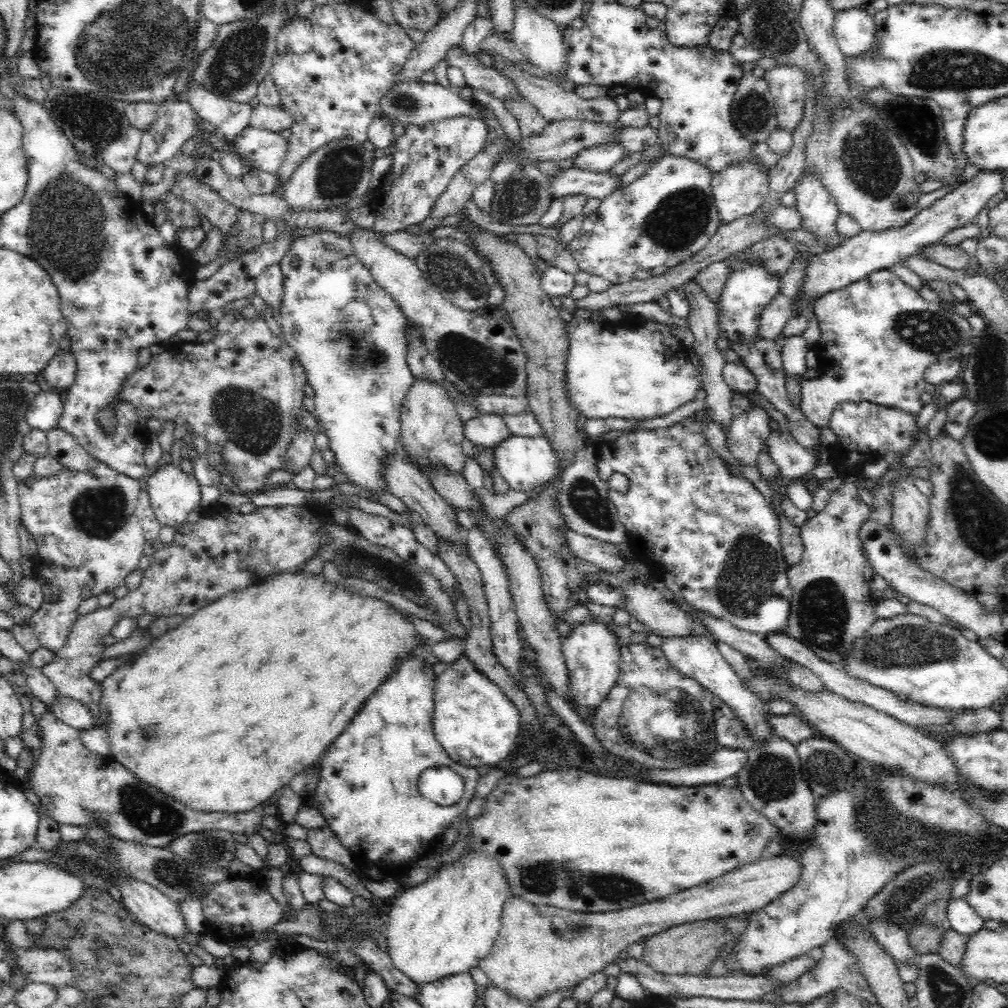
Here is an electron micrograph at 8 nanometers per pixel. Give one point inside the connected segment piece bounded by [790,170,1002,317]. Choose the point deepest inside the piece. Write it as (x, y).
(831, 270)

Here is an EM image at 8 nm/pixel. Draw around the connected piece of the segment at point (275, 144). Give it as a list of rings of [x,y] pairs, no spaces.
[[[246,127],[233,143],[256,170],[275,173],[284,162],[288,146],[287,139],[279,133],[258,127]]]

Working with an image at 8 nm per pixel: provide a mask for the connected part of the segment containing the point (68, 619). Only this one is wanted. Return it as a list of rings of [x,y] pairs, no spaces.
[[[98,461],[86,472],[69,469],[60,476],[43,478],[32,475],[24,479],[18,486],[21,524],[36,540],[37,554],[32,558],[32,577],[43,592],[43,602],[28,625],[41,646],[55,653],[66,642],[68,630],[79,616],[76,610],[80,602],[90,596],[112,592],[114,588],[124,585],[126,577],[134,570],[139,569],[140,559],[144,556],[142,550],[148,540],[135,510],[144,485],[143,481],[119,474]]]

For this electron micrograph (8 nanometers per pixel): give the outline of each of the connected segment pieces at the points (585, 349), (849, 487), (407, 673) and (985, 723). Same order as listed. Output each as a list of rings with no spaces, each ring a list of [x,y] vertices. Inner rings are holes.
[[[572,314],[570,320],[564,321],[564,330],[568,337],[564,366],[566,397],[570,405],[578,410],[578,416],[587,420],[653,419],[674,412],[697,395],[697,367],[688,359],[689,349],[674,340],[666,324],[654,324],[644,318],[632,318],[626,320],[626,324],[606,324],[604,320],[580,318]]]
[[[844,475],[842,485],[838,490],[826,496],[822,512],[819,512],[801,526],[800,539],[802,539],[803,556],[798,565],[787,571],[790,587],[790,610],[786,630],[788,634],[799,640],[802,644],[826,662],[840,662],[842,656],[852,648],[854,640],[862,637],[866,628],[876,620],[874,616],[874,602],[866,588],[863,570],[868,564],[865,552],[860,544],[858,530],[860,524],[869,518],[868,506],[859,496],[854,483],[860,480],[858,475]]]
[[[422,639],[422,642],[410,650],[402,662],[378,689],[370,694],[370,702],[365,704],[354,714],[346,728],[330,744],[330,750],[325,752],[321,760],[319,781],[312,792],[318,812],[326,819],[326,826],[333,830],[337,840],[351,853],[353,861],[360,867],[368,862],[377,864],[384,876],[391,876],[400,881],[408,872],[394,872],[390,864],[406,866],[408,862],[419,862],[435,852],[434,844],[426,844],[426,840],[434,840],[448,828],[448,824],[466,810],[468,802],[474,798],[474,788],[480,776],[474,767],[467,767],[454,761],[442,749],[442,745],[434,739],[432,733],[432,714],[434,710],[433,694],[436,674],[433,665],[427,663],[422,656],[422,650],[428,649],[431,643]],[[447,766],[455,770],[462,778],[464,792],[462,798],[453,808],[431,803],[418,791],[418,779],[423,770]]]
[[[998,708],[978,709],[974,713],[958,713],[951,723],[957,728],[955,734],[974,736],[980,732],[1000,729],[1000,713]]]

